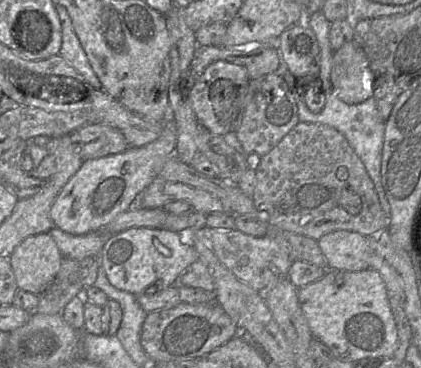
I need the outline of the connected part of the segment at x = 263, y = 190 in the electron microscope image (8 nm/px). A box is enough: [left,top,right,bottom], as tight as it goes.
[251,122,390,240]

